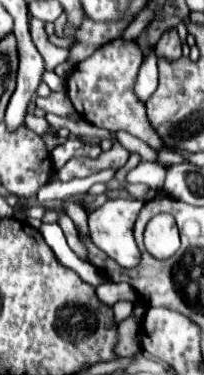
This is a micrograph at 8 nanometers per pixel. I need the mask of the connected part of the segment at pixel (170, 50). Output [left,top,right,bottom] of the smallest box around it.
[155,29,181,61]

